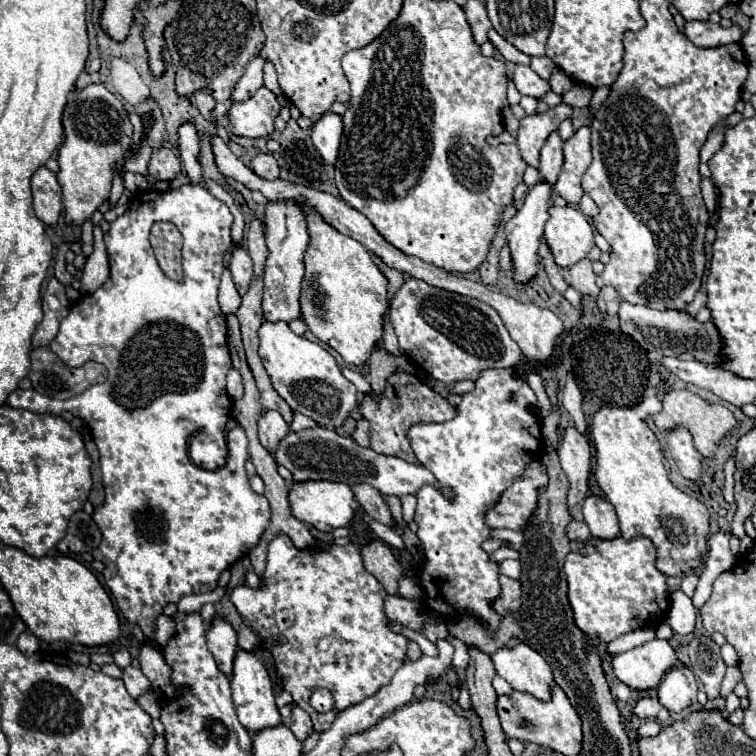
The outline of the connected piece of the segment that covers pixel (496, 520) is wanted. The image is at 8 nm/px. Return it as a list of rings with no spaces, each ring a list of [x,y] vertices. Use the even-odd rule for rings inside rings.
[[[533,461],[529,463],[525,475],[503,493],[499,505],[487,513],[487,525],[523,531],[523,527],[527,527],[527,523],[531,521],[531,515],[535,515],[537,487],[541,485],[547,485],[545,465]]]

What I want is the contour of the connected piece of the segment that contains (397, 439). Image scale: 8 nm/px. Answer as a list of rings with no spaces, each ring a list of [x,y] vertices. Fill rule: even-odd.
[[[397,371],[389,375],[383,393],[377,397],[375,391],[369,391],[363,395],[359,401],[359,413],[363,419],[369,421],[369,439],[371,439],[371,449],[381,455],[393,455],[399,459],[405,459],[409,463],[417,463],[411,443],[407,437],[407,429],[413,423],[427,423],[427,421],[449,421],[455,415],[455,409],[443,399],[439,393],[435,393],[431,387],[421,383],[415,375],[407,371]]]

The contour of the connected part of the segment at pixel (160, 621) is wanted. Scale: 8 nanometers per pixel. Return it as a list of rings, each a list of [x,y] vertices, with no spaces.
[[[159,615],[157,617],[157,647],[165,647],[167,645],[167,639],[173,635],[173,629],[175,629],[175,623],[171,617],[167,615]]]

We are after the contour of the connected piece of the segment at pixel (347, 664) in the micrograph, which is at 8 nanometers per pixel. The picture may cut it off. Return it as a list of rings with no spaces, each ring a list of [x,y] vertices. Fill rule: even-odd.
[[[277,535],[267,549],[267,567],[261,577],[261,587],[251,589],[247,585],[235,587],[231,601],[237,611],[247,619],[255,633],[259,633],[271,647],[277,667],[277,677],[283,683],[283,689],[291,693],[293,701],[305,709],[313,721],[313,729],[323,733],[335,721],[335,715],[351,705],[361,703],[371,697],[383,685],[391,681],[395,671],[405,663],[407,639],[393,633],[387,627],[387,617],[383,611],[385,589],[379,581],[367,573],[363,559],[355,545],[331,545],[329,549],[307,547],[297,549],[287,535]],[[317,689],[331,691],[335,707],[329,713],[319,713],[311,707],[311,695]]]

